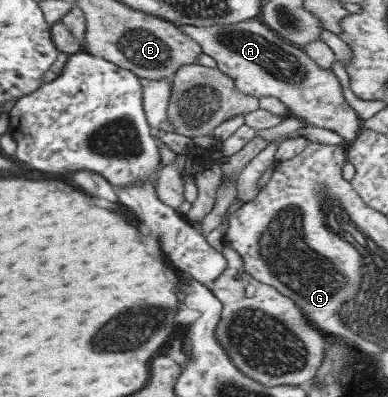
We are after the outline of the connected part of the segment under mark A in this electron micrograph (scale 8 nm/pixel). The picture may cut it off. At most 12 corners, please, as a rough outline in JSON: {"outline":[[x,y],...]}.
{"outline":[[258,18],[175,24],[234,86],[350,144],[339,81]]}

